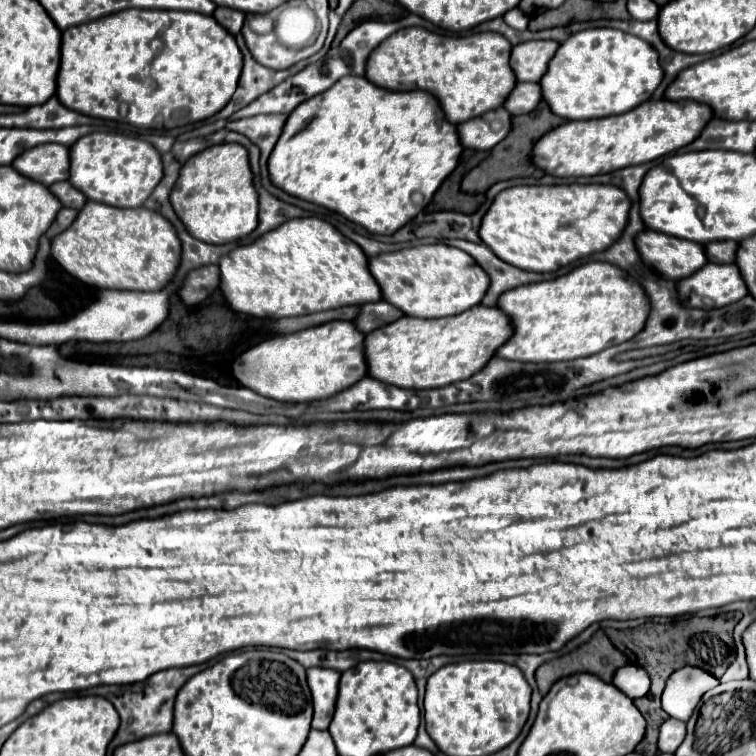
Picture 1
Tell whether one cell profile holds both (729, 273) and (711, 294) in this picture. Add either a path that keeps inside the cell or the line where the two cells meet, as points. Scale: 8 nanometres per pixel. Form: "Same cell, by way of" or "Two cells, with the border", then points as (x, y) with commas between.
Same cell, by way of (714, 282)

